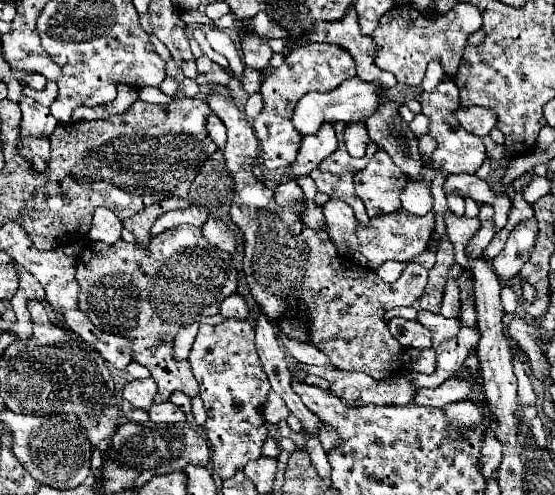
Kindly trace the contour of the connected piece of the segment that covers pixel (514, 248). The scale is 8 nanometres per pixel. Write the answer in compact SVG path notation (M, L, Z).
M536 218L520 222L508 234L504 250L492 260L492 266L494 266L494 270L502 282L508 282L510 278L514 278L520 272L522 264L530 258L530 254L534 250L536 236L538 236Z

